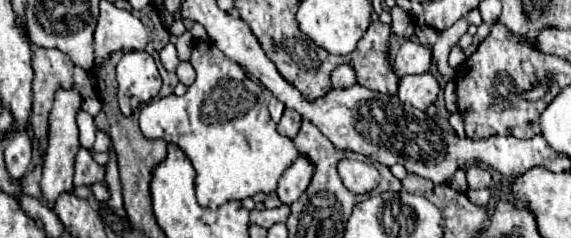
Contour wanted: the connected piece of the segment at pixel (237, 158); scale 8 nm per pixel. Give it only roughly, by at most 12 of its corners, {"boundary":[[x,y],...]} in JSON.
{"boundary":[[206,41],[186,95],[140,109],[196,199],[276,191],[300,153],[260,85]]}

